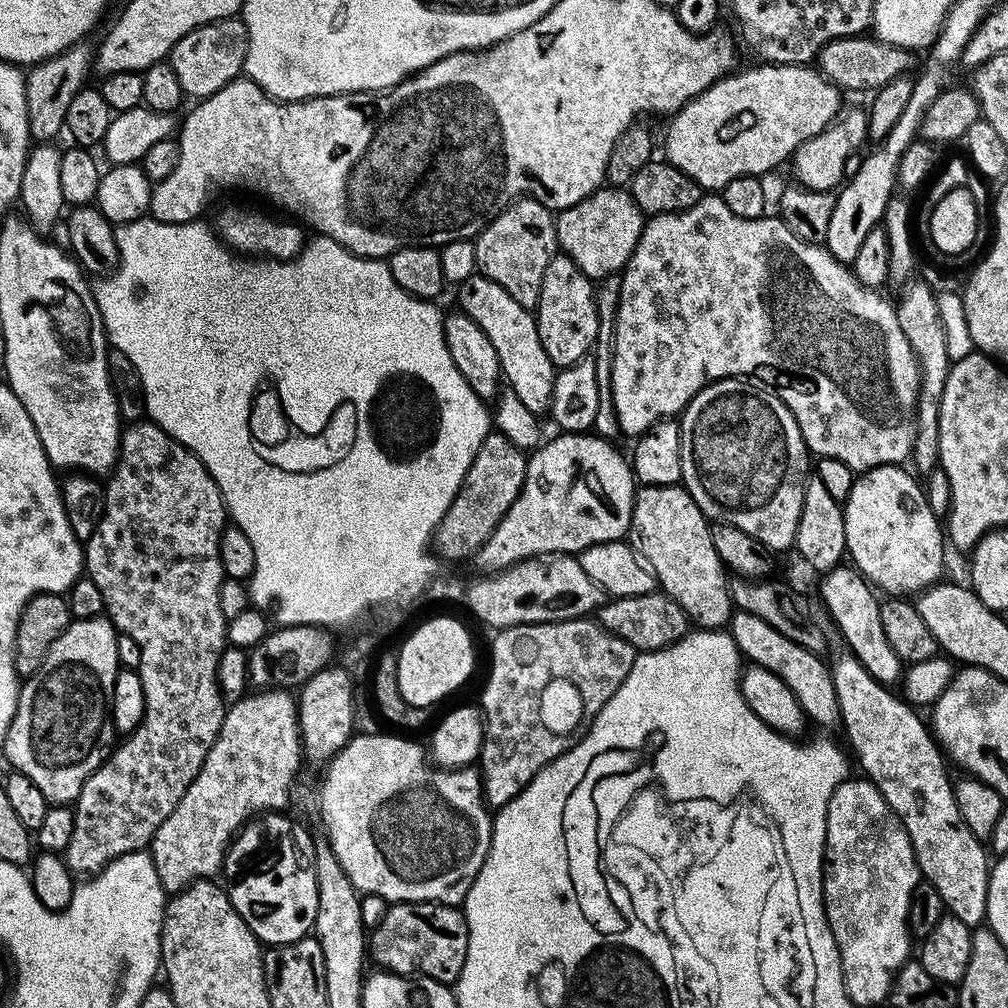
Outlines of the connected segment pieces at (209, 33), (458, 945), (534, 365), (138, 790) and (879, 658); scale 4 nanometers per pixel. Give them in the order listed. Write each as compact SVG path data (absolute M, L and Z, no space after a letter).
M229 18L215 20L213 24L203 24L190 30L172 48L170 63L174 74L178 74L178 83L182 85L185 97L203 98L212 96L222 86L237 79L244 72L244 59L248 53L248 31L243 19Z
M396 902L371 929L366 948L377 969L452 986L462 974L466 962L468 923L463 911L451 904Z
M482 275L471 276L458 285L460 292L459 311L464 312L476 323L478 330L490 338L494 351L498 354L498 362L507 387L514 390L521 400L534 413L544 414L549 411L552 402L552 391L556 381L557 369L550 362L546 350L542 350L542 342L538 338L535 315L529 309L518 306L498 282L490 282L490 278Z
M141 418L137 424L132 424L123 429L120 434L120 452L116 456L116 467L112 469L103 485L104 490L104 513L100 515L98 526L94 534L84 544L84 572L87 579L98 586L98 594L102 594L104 612L117 633L130 634L134 642L138 642L138 650L142 650L142 662L138 669L142 678L142 694L144 695L144 713L142 722L127 737L128 740L116 753L109 755L103 764L99 764L91 774L84 780L82 790L74 802L74 834L70 834L68 847L62 853L62 859L74 874L95 874L104 869L111 860L118 859L122 854L139 852L151 845L154 834L170 814L174 814L174 806L182 802L182 794L190 790L190 782L198 778L198 770L206 762L206 754L214 746L218 734L222 730L222 722L226 711L226 701L220 692L216 681L218 674L218 660L222 658L225 647L228 644L228 621L218 607L218 590L225 580L222 562L218 558L218 542L229 519L228 509L224 507L224 499L214 482L214 478L206 470L206 466L188 448L177 442L166 430L162 430L147 418Z
M837 566L829 572L823 573L820 584L820 596L832 615L838 631L844 635L848 643L847 651L862 662L862 666L880 684L895 685L901 679L902 665L898 654L890 650L890 641L886 639L886 630L882 630L882 614L880 613L880 600L869 584L855 567Z

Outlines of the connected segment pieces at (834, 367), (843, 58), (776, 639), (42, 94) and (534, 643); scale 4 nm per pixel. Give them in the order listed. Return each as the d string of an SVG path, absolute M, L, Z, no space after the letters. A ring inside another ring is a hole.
M708 194L699 200L690 210L654 216L645 223L642 234L638 238L638 246L634 248L634 254L628 260L628 265L624 267L622 273L622 290L620 291L620 301L618 302L618 326L616 327L616 337L614 338L614 374L612 375L612 385L614 386L614 414L618 414L618 426L621 433L625 437L628 435L632 436L631 438L639 438L647 432L650 426L654 426L654 422L679 417L684 409L687 408L688 403L707 384L713 384L716 380L731 380L733 378L751 378L756 382L764 382L760 380L776 380L774 391L779 396L781 402L794 414L794 418L798 422L800 433L804 439L804 445L808 447L809 453L813 457L838 458L838 462L846 462L846 466L850 466L853 473L856 474L866 472L870 468L881 468L887 464L903 465L912 455L912 447L914 446L914 438L916 437L916 399L920 396L920 367L916 361L914 350L910 350L910 342L906 342L906 334L902 334L902 326L898 326L898 318L896 317L893 301L891 299L889 301L883 300L880 297L881 293L875 288L862 286L862 282L858 282L858 278L852 273L851 267L834 259L828 253L827 248L798 238L784 225L783 220L777 218L775 215L772 215L773 217L770 215L763 214L753 220L748 220L746 217L739 217L738 214L734 214L734 211L730 210L729 206L727 206L723 195Z
M867 35L843 36L841 40L831 40L820 51L818 70L830 83L837 88L848 92L865 92L871 94L876 89L886 86L886 82L894 82L894 78L907 76L913 70L913 53L906 48L899 48L893 44L884 44ZM848 91L848 92L847 92Z
M739 610L732 613L730 631L741 657L757 668L765 668L778 674L778 678L782 678L782 682L790 686L794 698L798 698L805 717L811 723L813 720L824 728L832 728L835 725L837 727L841 723L838 694L834 694L831 667L827 663L823 664L817 653L806 650L798 642L786 638L786 634L778 634L778 630L770 626L770 622L762 622L762 618Z
M81 42L79 44L72 45L71 48L67 48L64 52L58 53L57 56L51 56L50 59L44 60L41 64L33 64L31 67L27 69L26 72L26 79L24 82L24 89L26 90L26 114L28 115L28 135L31 137L33 141L36 142L52 142L55 141L57 138L56 135L61 135L64 132L64 119L66 118L66 109L69 108L71 100L74 99L74 94L78 94L78 90L82 87L85 87L86 81L84 80L90 73L93 71L94 68L94 52L91 47L87 48L87 43Z
M592 618L555 620L549 624L519 624L513 628L497 631L493 636L496 637L492 640L492 665L488 668L488 681L484 684L484 693L481 694L480 701L478 701L484 718L484 741L480 751L478 771L484 785L484 803L488 805L489 809L499 810L509 804L532 781L534 774L538 774L538 770L542 770L550 762L554 762L554 758L558 758L572 747L581 729L591 721L593 716L598 715L602 706L606 706L606 702L616 693L618 686L622 686L622 682L626 682L638 653L634 646L630 646L630 642L606 631L599 622Z

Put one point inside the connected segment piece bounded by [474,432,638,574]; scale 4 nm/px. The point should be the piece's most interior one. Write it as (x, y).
(580, 491)

